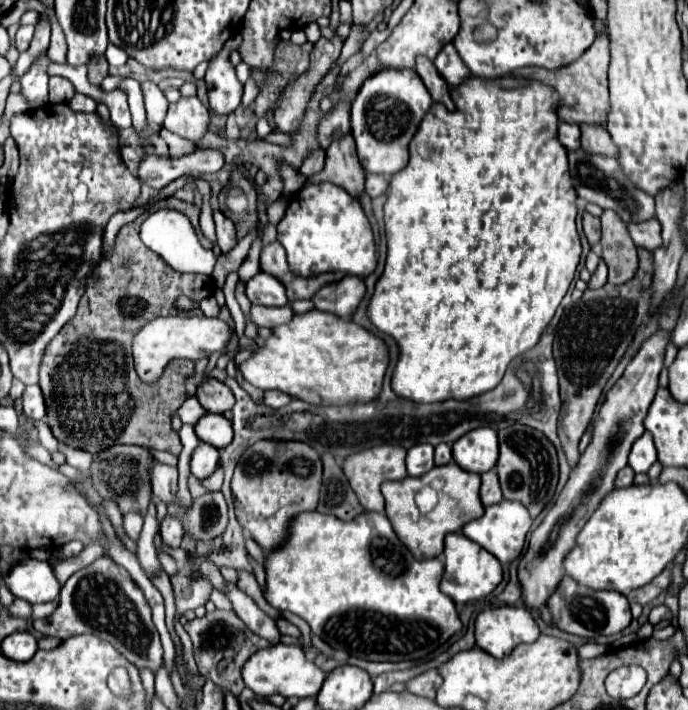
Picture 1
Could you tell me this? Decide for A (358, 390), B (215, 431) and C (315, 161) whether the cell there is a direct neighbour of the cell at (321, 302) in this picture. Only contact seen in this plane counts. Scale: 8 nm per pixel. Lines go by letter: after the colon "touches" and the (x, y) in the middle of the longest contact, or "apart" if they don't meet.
A: touches (332, 313)
B: apart
C: apart

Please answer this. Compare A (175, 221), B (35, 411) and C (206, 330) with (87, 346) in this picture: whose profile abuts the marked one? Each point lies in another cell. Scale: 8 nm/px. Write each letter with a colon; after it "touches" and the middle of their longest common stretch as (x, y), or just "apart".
A: touches (157, 253)
B: touches (43, 400)
C: touches (131, 349)

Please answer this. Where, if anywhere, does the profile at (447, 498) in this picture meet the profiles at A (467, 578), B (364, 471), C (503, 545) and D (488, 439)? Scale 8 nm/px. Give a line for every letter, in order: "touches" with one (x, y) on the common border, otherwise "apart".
A: touches (444, 538)
B: touches (381, 491)
C: touches (473, 519)
D: touches (464, 468)

